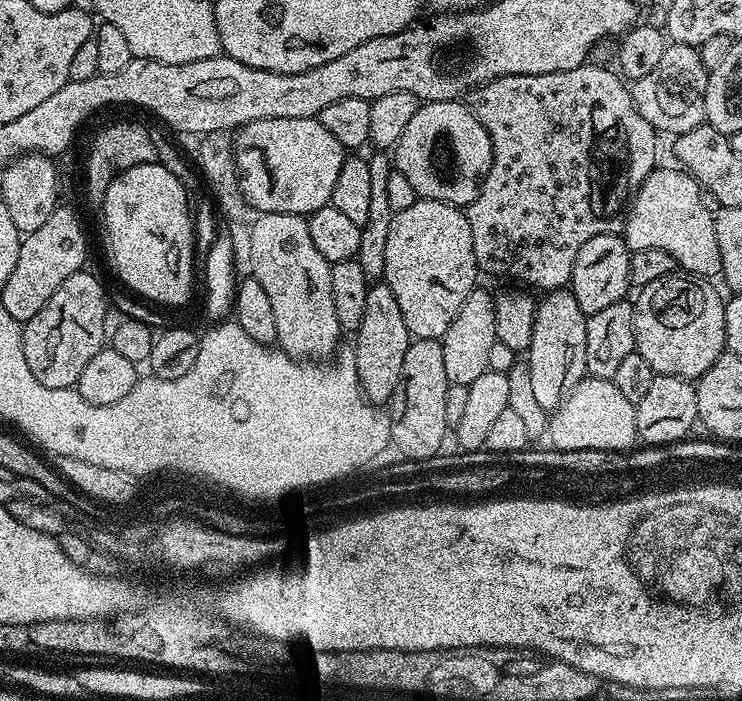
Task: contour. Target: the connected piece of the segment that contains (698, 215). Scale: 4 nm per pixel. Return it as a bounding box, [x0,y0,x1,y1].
[622,167,722,278]

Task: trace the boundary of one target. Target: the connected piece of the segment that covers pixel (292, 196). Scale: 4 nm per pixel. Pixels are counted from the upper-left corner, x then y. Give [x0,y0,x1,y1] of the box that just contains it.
[234,118,346,217]

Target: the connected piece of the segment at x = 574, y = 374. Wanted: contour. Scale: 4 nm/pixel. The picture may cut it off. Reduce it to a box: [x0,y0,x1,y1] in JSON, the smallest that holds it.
[526,287,588,410]

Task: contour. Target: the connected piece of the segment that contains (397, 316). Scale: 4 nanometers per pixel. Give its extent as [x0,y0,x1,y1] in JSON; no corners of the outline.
[354,282,410,406]

